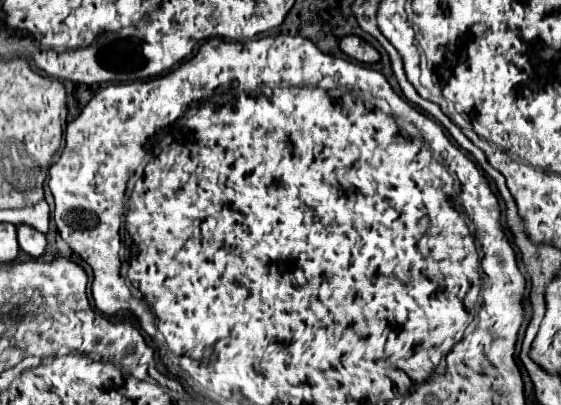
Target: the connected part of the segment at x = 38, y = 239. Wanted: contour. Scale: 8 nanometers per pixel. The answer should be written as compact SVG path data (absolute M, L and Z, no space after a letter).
M17 225L17 239L19 247L31 257L41 257L47 245L45 235L37 233L37 229L29 229L29 225Z

